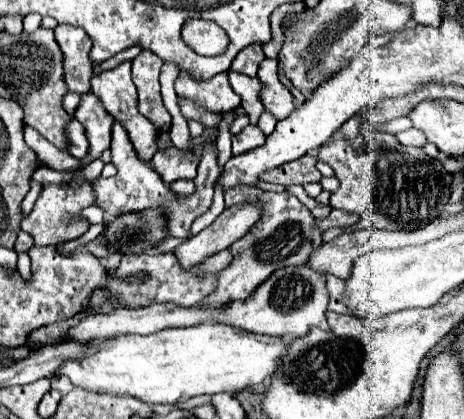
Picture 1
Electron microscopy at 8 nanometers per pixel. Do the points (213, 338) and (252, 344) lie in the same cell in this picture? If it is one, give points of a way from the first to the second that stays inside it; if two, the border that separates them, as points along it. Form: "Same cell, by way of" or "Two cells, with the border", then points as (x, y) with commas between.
Same cell, by way of (233, 346)

